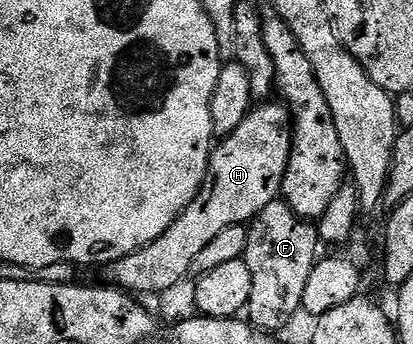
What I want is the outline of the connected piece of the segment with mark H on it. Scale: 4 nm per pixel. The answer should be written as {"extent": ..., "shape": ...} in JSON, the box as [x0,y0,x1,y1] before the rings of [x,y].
{"extent":[108,102,292,294],"shape":[[[262,102],[251,107],[244,122],[240,122],[240,126],[236,126],[236,130],[232,130],[232,134],[221,137],[213,145],[210,153],[210,165],[206,171],[204,182],[200,186],[196,198],[192,198],[192,202],[179,214],[176,222],[172,222],[172,226],[168,226],[168,230],[164,230],[164,234],[160,238],[156,238],[156,242],[152,242],[109,265],[108,272],[114,275],[113,283],[132,294],[143,292],[161,294],[170,287],[176,286],[181,280],[186,280],[190,276],[193,260],[200,254],[200,250],[204,250],[204,246],[208,246],[208,242],[212,242],[212,238],[216,238],[216,234],[228,230],[228,226],[249,225],[254,216],[260,214],[260,210],[264,210],[264,206],[268,206],[268,202],[279,199],[287,160],[290,157],[291,128],[292,121],[285,104]]]}

